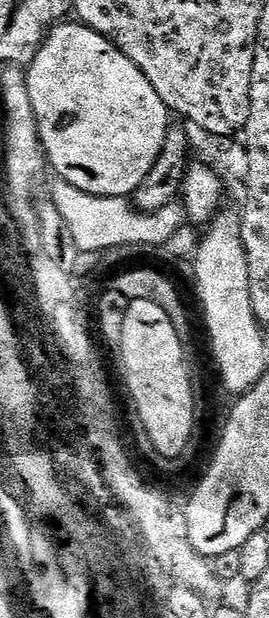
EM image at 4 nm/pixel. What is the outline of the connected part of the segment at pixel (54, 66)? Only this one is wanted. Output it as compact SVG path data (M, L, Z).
M61 23L49 32L38 55L27 66L28 90L34 115L38 119L40 141L44 144L47 164L56 168L55 176L80 191L98 197L131 198L137 187L150 175L150 167L166 143L170 128L168 109L150 87L150 79L89 25Z

